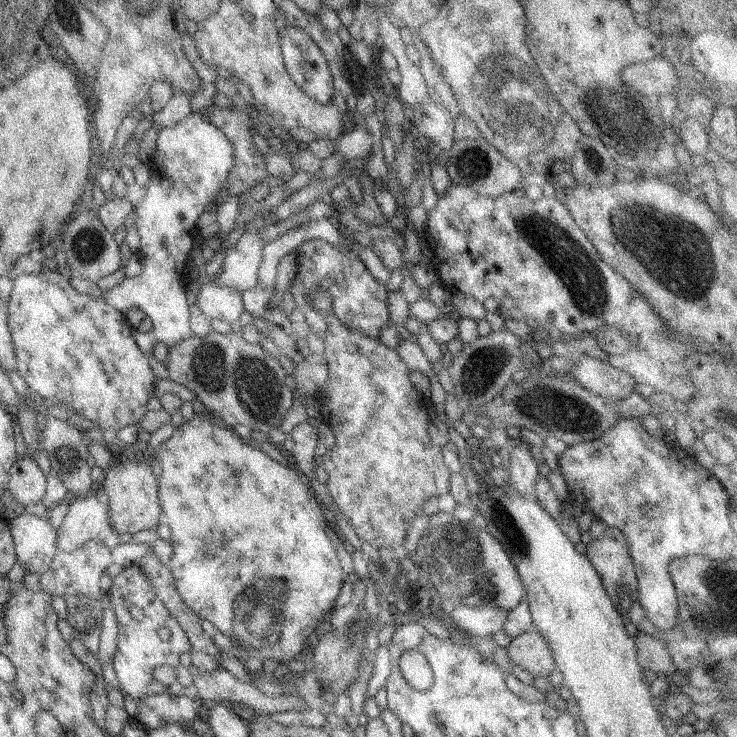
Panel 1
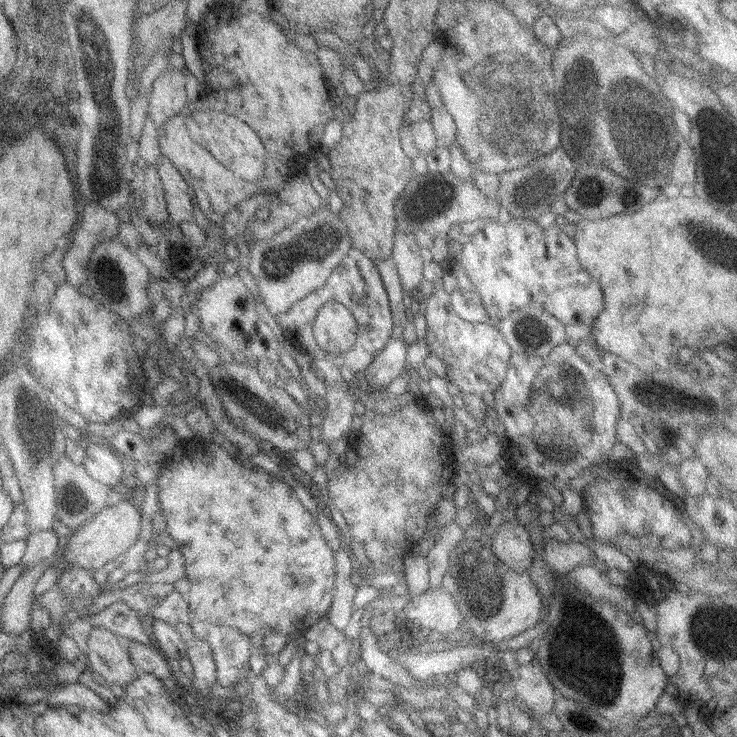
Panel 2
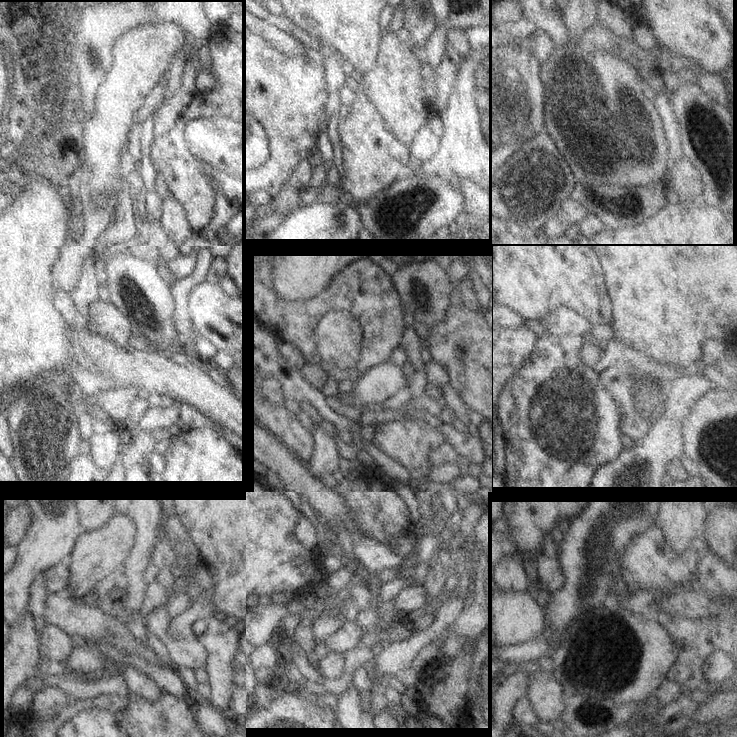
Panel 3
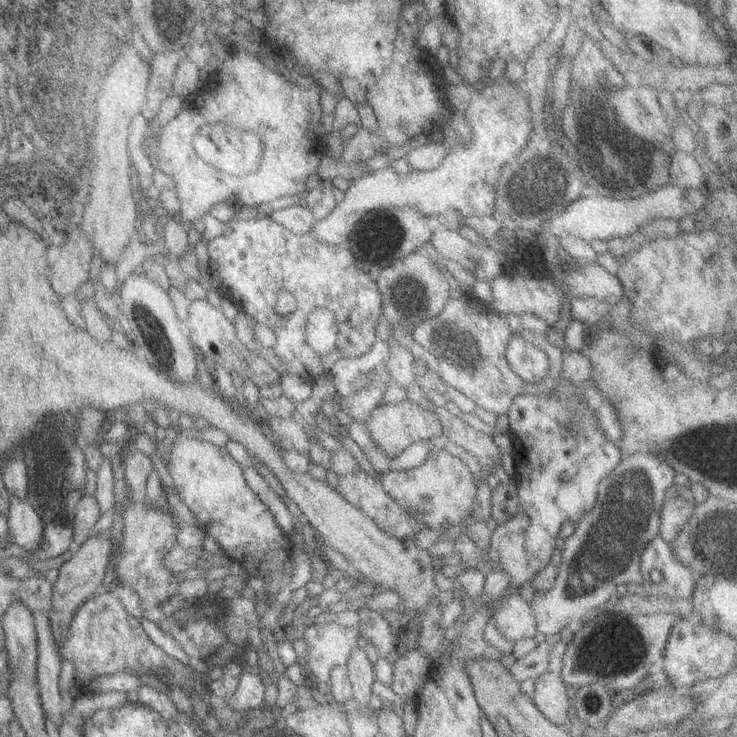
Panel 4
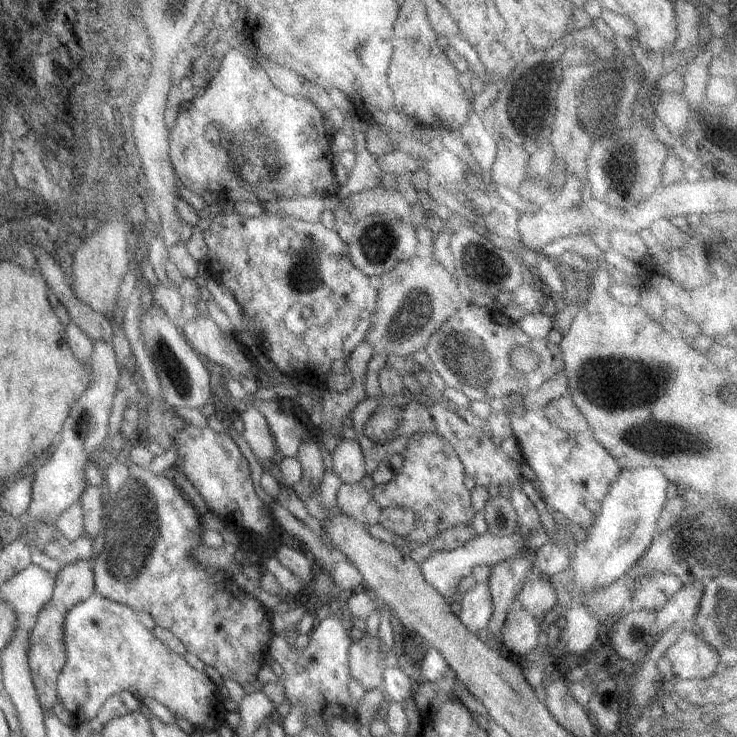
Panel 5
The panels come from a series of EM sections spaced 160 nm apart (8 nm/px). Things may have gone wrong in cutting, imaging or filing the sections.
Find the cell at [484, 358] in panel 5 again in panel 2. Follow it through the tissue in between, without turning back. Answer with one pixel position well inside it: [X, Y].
[475, 355]

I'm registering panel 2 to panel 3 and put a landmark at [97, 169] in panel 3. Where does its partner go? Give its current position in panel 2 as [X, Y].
[100, 160]

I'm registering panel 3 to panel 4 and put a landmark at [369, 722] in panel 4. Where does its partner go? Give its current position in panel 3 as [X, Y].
[369, 719]

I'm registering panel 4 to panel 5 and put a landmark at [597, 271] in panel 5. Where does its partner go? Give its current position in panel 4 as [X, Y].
[605, 274]

